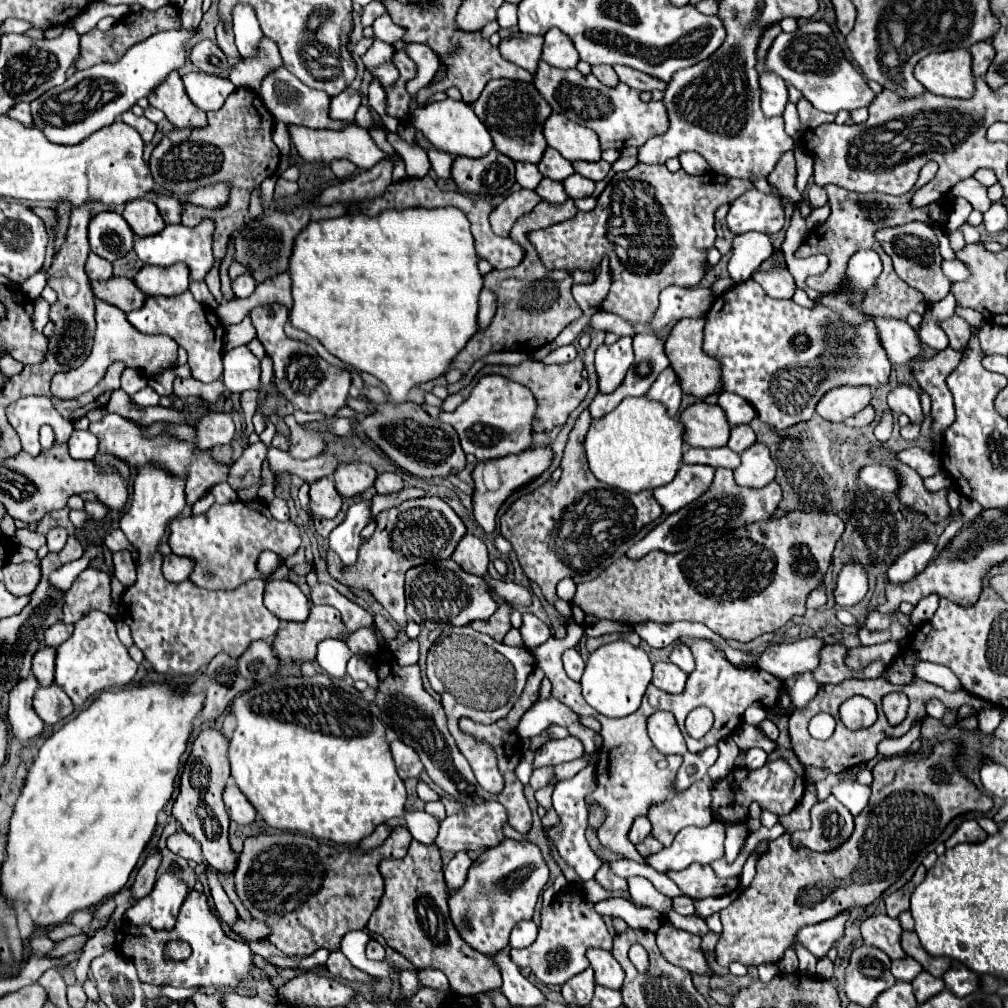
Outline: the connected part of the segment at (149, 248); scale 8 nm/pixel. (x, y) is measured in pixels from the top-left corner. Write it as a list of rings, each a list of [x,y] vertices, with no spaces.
[[[203,220],[195,228],[187,228],[183,224],[177,226],[165,226],[159,234],[137,238],[135,240],[135,254],[143,264],[157,264],[157,266],[171,266],[175,262],[185,262],[191,270],[193,280],[203,280],[205,274],[211,270],[213,264],[213,252],[211,252],[211,236],[213,236],[213,222]]]

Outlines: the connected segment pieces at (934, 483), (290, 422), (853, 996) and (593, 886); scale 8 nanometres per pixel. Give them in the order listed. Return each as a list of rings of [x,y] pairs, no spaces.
[[[939,472],[939,474],[931,476],[931,478],[927,478],[925,480],[925,488],[933,490],[933,492],[941,490],[941,488],[949,488],[949,476],[945,472]]]
[[[293,414],[285,416],[283,422],[289,426],[289,432],[291,432],[291,448],[289,448],[289,454],[293,458],[301,458],[301,460],[307,460],[307,458],[315,458],[323,452],[325,448],[325,440],[319,432],[315,430],[309,430],[301,424],[295,422]]]
[[[875,946],[855,948],[845,974],[847,998],[855,1004],[871,1006],[881,992],[897,982],[889,966],[891,960],[883,950]]]
[[[587,880],[583,884],[585,888],[585,894],[591,902],[601,902],[601,900],[607,900],[607,898],[625,898],[625,900],[631,900],[631,894],[629,892],[607,892],[597,880]]]

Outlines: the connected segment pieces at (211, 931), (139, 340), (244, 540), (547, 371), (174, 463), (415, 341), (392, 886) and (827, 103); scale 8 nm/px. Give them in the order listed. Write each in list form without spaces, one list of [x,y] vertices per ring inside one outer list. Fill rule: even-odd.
[[[191,890],[187,900],[183,902],[177,922],[173,926],[173,930],[155,930],[151,926],[129,926],[125,922],[125,932],[129,936],[129,954],[125,954],[127,958],[131,958],[131,962],[137,968],[139,980],[151,986],[185,986],[185,988],[193,988],[193,986],[249,986],[255,988],[257,994],[267,1000],[269,1004],[277,1002],[277,990],[271,986],[269,978],[263,980],[239,980],[239,974],[247,974],[251,970],[251,952],[247,948],[245,942],[233,940],[229,938],[219,920],[215,918],[215,914],[209,908],[209,900],[207,894]],[[173,940],[183,940],[187,944],[191,944],[193,954],[183,960],[171,960],[165,956],[165,946]]]
[[[97,300],[95,308],[97,308],[97,332],[95,332],[93,352],[83,362],[83,366],[53,376],[53,380],[51,380],[51,392],[57,398],[69,400],[69,398],[77,398],[81,394],[89,392],[105,376],[107,368],[113,362],[117,362],[117,360],[125,362],[129,368],[135,368],[135,370],[143,372],[145,376],[151,376],[151,374],[167,370],[175,362],[175,358],[177,358],[177,342],[171,340],[169,336],[139,334],[139,330],[135,330],[131,324],[127,324],[125,312],[121,312],[113,304]]]
[[[255,498],[255,500],[247,500],[247,502],[235,500],[229,504],[213,504],[205,514],[195,516],[195,518],[177,516],[169,524],[167,542],[173,550],[173,554],[195,560],[195,568],[191,570],[191,576],[189,576],[189,580],[193,580],[193,584],[197,584],[199,588],[207,588],[207,590],[235,590],[237,586],[241,586],[247,580],[253,580],[253,578],[265,580],[265,576],[257,570],[257,560],[263,550],[275,552],[281,558],[281,566],[283,566],[285,560],[291,554],[295,554],[297,548],[301,546],[301,532],[293,520],[287,520],[287,522],[275,520],[267,508],[267,502],[261,498]]]
[[[577,356],[575,360],[565,362],[565,364],[549,364],[549,366],[539,364],[539,362],[533,362],[533,360],[525,360],[525,362],[517,364],[517,366],[503,366],[503,364],[499,364],[499,366],[485,366],[481,372],[477,372],[477,376],[473,378],[473,382],[471,382],[467,388],[463,388],[461,392],[457,392],[457,394],[453,394],[453,396],[447,396],[447,400],[443,402],[443,410],[451,412],[451,410],[455,410],[459,404],[463,404],[463,402],[469,398],[471,390],[475,388],[475,384],[479,382],[479,378],[481,378],[483,374],[501,374],[501,376],[513,380],[513,382],[523,384],[525,388],[529,388],[529,390],[533,392],[533,396],[537,398],[537,410],[535,410],[535,420],[533,420],[533,426],[531,426],[531,428],[533,428],[533,432],[549,432],[549,430],[553,430],[555,426],[563,426],[563,424],[567,422],[569,414],[571,414],[571,412],[583,402],[583,398],[587,396],[589,384],[587,384],[587,380],[581,376],[581,370],[583,370],[583,358],[581,358],[581,356]]]
[[[105,414],[99,422],[93,422],[89,426],[89,430],[99,438],[99,452],[111,452],[111,454],[127,460],[127,464],[135,466],[135,468],[145,462],[155,462],[177,476],[187,476],[187,486],[185,486],[187,506],[193,506],[211,486],[227,480],[229,466],[215,462],[211,458],[209,450],[205,450],[205,452],[197,450],[193,442],[183,442],[169,434],[161,434],[157,438],[145,438],[143,436],[145,428],[141,428],[117,414]]]
[[[407,208],[407,210],[389,210],[379,216],[365,214],[345,214],[339,218],[329,218],[321,222],[311,222],[295,240],[289,274],[293,280],[293,310],[291,324],[299,330],[305,330],[313,338],[317,338],[333,356],[343,360],[345,364],[357,368],[359,372],[373,374],[379,378],[393,398],[393,404],[405,402],[407,392],[423,382],[431,382],[447,374],[451,360],[465,348],[477,328],[477,312],[479,312],[479,292],[483,288],[483,276],[477,268],[479,256],[475,252],[473,236],[469,230],[469,220],[459,208]]]
[[[411,842],[409,852],[401,860],[381,860],[379,872],[385,878],[385,894],[381,898],[381,904],[375,908],[375,912],[369,918],[369,932],[375,932],[385,938],[387,946],[391,946],[395,952],[403,954],[417,970],[423,968],[437,968],[441,970],[451,984],[451,990],[457,994],[481,994],[495,988],[501,988],[501,972],[495,964],[491,964],[489,956],[473,950],[455,930],[451,918],[449,918],[449,906],[447,906],[447,888],[443,880],[443,862],[439,848],[435,846],[423,846],[421,842]]]
[[[803,22],[793,34],[781,32],[769,48],[765,70],[777,72],[785,82],[801,90],[817,110],[823,112],[837,114],[839,110],[863,108],[875,98],[875,92],[867,86],[867,80],[843,56],[833,28],[827,22]]]

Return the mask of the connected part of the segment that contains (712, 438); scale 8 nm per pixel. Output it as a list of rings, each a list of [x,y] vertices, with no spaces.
[[[697,402],[681,412],[679,420],[685,424],[685,442],[691,448],[719,448],[729,440],[731,426],[717,404]]]

